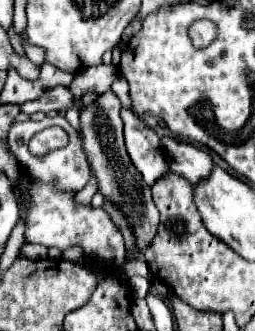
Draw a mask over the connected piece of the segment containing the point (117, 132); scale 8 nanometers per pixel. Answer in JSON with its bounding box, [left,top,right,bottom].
[80,93,158,253]

